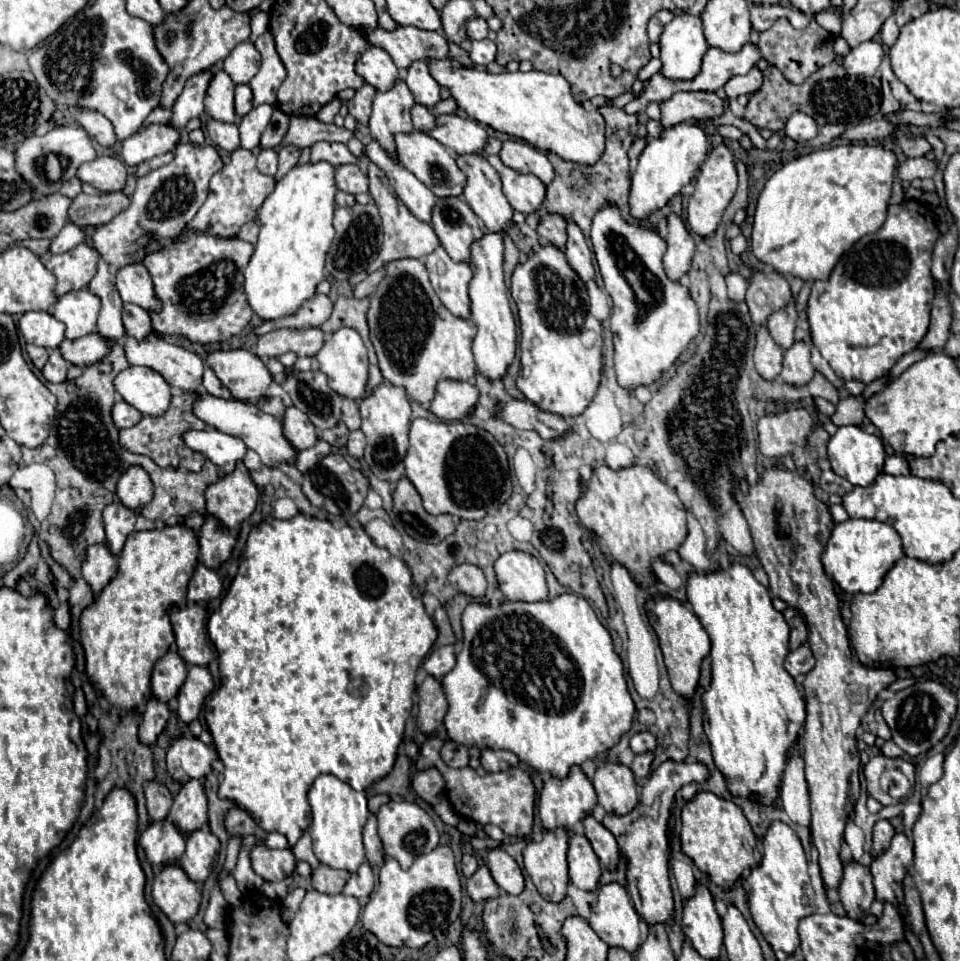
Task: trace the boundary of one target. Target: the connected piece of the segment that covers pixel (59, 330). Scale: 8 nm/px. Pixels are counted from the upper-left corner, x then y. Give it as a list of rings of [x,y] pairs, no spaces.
[[[26,312],[22,314],[18,328],[26,340],[26,344],[56,348],[64,340],[64,324],[56,320],[50,312]]]

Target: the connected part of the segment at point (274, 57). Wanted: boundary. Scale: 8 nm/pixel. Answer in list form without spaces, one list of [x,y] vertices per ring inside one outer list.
[[[266,30],[258,40],[254,42],[256,50],[262,54],[262,66],[260,72],[250,80],[250,88],[254,92],[254,106],[258,104],[276,104],[276,90],[286,78],[286,68],[276,52],[274,36],[270,30]]]

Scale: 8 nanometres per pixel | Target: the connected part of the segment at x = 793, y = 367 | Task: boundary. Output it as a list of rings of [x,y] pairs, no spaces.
[[[796,342],[784,352],[784,368],[780,378],[790,386],[804,386],[814,378],[814,368],[810,364],[810,348],[804,342]]]

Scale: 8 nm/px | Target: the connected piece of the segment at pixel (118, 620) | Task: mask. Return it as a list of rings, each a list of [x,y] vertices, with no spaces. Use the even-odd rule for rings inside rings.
[[[176,524],[176,526],[164,526],[164,528],[154,528],[154,530],[144,530],[144,532],[132,532],[124,544],[124,550],[122,554],[118,556],[118,562],[120,562],[120,570],[116,574],[116,578],[110,580],[110,584],[98,594],[98,598],[94,600],[94,604],[90,608],[86,608],[86,612],[82,614],[82,620],[80,620],[80,640],[82,640],[82,646],[84,646],[84,652],[86,652],[86,674],[88,678],[92,680],[92,684],[96,688],[100,688],[104,692],[104,696],[110,700],[112,706],[118,706],[118,708],[124,708],[124,710],[130,710],[134,706],[140,706],[144,702],[144,696],[150,692],[150,676],[152,676],[152,668],[156,664],[158,658],[162,658],[168,648],[172,646],[174,642],[174,632],[172,632],[172,626],[170,626],[170,610],[174,606],[180,606],[182,602],[186,604],[186,588],[188,588],[188,582],[194,574],[194,568],[196,568],[196,562],[198,562],[198,538],[196,538],[196,532],[184,524]]]

